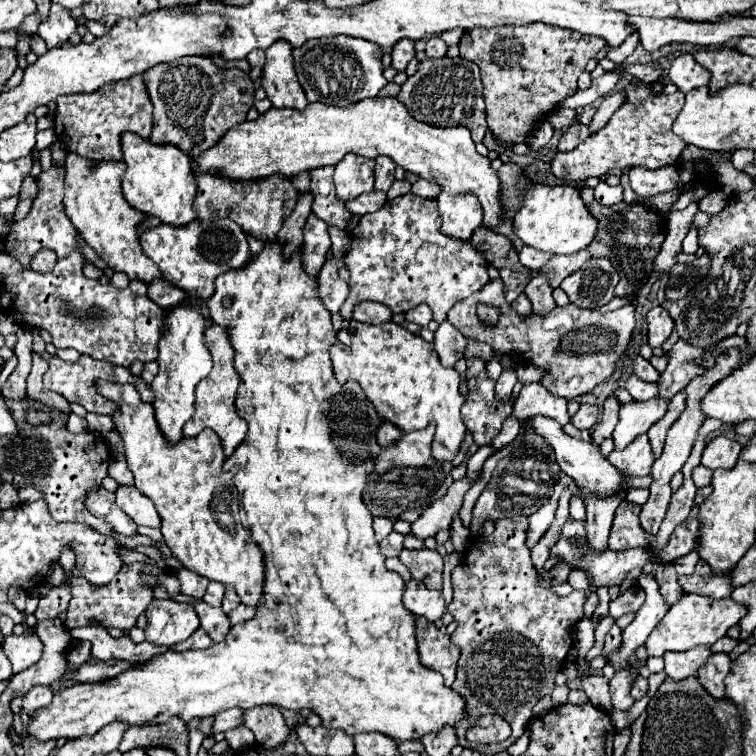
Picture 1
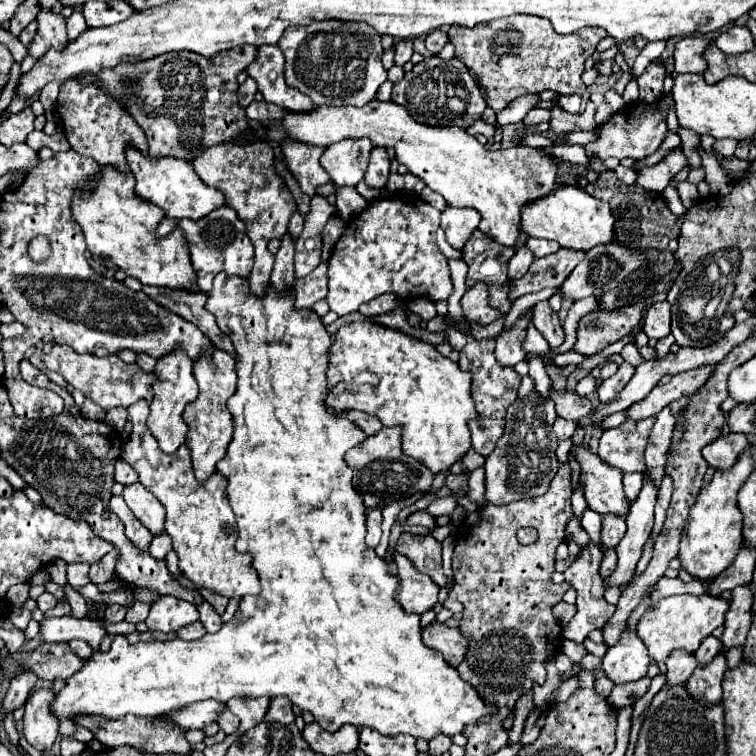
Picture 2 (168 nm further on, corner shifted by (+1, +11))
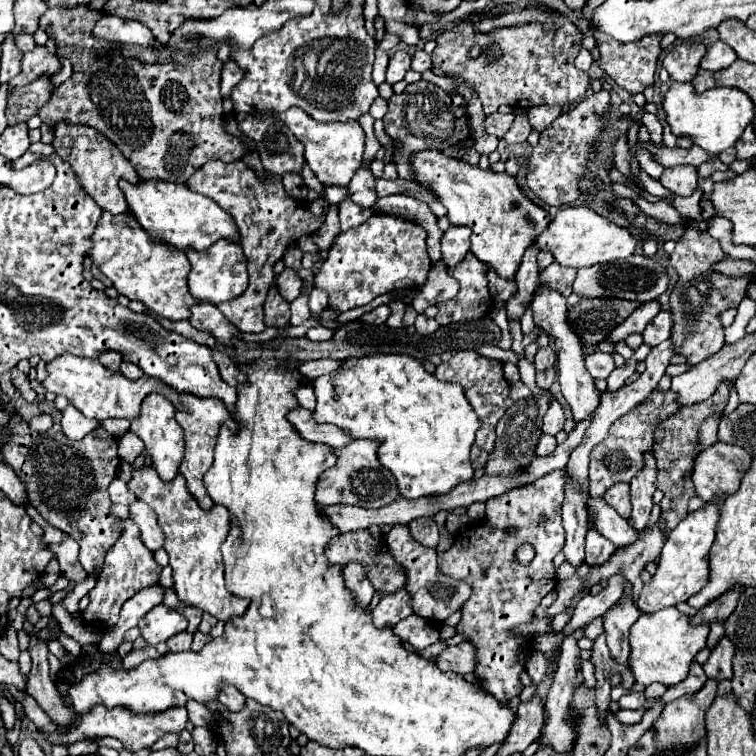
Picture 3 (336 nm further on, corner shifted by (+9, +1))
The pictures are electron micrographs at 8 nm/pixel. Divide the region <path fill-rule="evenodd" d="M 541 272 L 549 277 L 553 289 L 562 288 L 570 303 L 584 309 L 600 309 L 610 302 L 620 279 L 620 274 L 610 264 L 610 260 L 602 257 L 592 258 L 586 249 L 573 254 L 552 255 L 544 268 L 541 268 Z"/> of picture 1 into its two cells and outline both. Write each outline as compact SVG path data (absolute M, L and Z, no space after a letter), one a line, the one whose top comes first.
M586 249L573 254L552 255L552 258L548 260L544 268L541 268L541 272L549 277L553 289L555 289L560 287L563 279L582 268L589 259L590 255Z
M590 257L582 268L563 279L560 288L579 308L600 309L613 299L619 279L610 260Z

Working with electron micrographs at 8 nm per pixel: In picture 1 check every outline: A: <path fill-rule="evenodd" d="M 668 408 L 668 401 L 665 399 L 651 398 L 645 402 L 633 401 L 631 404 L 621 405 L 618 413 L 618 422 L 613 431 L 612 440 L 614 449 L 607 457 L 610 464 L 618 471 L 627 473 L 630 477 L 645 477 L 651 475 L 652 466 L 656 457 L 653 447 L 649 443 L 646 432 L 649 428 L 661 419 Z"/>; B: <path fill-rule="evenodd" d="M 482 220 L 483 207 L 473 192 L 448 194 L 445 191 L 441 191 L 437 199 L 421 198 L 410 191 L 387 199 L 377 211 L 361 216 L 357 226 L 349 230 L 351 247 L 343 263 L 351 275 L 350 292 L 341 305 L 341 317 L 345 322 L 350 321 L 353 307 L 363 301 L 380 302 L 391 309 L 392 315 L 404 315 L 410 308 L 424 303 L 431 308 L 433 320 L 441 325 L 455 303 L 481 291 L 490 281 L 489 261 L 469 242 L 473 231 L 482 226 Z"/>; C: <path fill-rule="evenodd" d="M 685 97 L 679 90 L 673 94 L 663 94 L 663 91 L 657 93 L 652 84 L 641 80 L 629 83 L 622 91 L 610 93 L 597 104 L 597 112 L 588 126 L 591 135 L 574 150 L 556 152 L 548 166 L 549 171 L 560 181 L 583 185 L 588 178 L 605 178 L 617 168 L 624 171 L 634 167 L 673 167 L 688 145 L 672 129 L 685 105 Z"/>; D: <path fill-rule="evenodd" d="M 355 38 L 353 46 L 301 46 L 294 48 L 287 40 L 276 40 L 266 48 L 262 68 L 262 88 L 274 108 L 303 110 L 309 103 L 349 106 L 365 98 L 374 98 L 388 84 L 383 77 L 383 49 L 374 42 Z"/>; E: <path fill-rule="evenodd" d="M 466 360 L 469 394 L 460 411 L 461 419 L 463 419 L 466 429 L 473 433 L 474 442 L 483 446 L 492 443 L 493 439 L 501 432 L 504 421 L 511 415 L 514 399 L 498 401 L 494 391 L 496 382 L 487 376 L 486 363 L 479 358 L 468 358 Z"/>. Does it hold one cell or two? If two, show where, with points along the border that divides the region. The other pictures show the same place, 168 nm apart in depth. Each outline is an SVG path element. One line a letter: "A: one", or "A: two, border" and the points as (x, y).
A: two, border (645, 433), (637, 435), (623, 449), (613, 449)
B: two, border (436, 199), (441, 219), (440, 229), (447, 235), (469, 240)
C: two, border (623, 90), (623, 99), (620, 104), (606, 122), (591, 134)
D: two, border (293, 49), (291, 54), (295, 74), (306, 95), (306, 99), (310, 102)
E: one

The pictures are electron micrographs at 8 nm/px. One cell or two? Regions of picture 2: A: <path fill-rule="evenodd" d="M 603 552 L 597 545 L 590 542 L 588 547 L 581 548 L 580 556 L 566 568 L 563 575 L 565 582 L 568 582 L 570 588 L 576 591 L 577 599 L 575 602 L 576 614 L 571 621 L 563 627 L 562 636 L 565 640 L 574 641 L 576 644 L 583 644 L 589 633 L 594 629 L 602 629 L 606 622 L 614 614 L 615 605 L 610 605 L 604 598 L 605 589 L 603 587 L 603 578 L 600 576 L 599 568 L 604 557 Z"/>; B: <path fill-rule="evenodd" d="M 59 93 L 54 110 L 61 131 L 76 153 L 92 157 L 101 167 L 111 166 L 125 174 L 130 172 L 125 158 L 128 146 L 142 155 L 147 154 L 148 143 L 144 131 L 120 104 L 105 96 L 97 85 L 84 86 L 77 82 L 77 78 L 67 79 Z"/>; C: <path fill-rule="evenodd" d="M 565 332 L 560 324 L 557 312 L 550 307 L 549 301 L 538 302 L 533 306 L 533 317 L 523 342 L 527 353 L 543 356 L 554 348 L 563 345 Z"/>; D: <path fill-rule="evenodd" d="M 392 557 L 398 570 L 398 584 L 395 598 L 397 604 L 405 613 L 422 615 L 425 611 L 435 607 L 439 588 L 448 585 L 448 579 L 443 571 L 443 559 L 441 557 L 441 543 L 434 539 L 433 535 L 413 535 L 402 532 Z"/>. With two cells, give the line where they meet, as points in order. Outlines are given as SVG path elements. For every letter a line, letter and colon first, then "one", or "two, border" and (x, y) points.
A: one
B: one
C: two, border (531, 324), (541, 334), (551, 349)
D: two, border (395, 552), (402, 554), (438, 588)

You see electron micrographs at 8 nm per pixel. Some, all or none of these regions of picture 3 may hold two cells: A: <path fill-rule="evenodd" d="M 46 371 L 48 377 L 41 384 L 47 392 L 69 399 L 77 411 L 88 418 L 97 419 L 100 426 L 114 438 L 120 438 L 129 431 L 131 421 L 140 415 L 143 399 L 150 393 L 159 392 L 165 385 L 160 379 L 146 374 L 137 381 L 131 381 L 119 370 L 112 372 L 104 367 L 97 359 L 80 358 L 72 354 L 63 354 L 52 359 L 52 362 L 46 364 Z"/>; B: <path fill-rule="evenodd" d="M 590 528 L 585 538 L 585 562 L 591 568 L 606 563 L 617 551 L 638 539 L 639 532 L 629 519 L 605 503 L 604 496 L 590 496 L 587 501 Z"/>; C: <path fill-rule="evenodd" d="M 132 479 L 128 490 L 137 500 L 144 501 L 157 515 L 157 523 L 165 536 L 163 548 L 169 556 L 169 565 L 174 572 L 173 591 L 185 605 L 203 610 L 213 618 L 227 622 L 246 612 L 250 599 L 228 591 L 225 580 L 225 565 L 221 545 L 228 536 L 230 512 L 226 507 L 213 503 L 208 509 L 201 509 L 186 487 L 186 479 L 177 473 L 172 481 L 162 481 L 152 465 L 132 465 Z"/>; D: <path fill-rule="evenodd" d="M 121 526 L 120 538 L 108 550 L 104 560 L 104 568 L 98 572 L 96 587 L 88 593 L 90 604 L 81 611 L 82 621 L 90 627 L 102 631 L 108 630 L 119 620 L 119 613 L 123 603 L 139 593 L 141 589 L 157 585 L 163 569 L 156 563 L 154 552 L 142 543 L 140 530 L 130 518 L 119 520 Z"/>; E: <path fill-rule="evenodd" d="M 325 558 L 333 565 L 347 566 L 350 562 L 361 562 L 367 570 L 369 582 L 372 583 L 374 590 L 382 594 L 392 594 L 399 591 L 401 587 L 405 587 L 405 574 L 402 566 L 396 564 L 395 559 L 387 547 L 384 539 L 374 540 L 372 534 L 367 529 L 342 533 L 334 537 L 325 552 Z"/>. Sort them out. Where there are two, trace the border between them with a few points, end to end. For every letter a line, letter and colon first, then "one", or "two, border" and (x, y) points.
A: two, border (100, 422), (110, 417), (125, 417), (130, 422)
B: two, border (590, 527), (595, 528), (616, 548)
C: one
D: one
E: one

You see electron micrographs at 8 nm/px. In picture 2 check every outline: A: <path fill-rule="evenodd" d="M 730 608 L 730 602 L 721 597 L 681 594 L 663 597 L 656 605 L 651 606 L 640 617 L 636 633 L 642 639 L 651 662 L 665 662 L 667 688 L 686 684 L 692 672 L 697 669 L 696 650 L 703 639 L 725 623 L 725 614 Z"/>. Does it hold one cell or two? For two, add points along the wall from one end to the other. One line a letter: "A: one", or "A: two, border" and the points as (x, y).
A: two, border (694, 654), (677, 648), (664, 661)

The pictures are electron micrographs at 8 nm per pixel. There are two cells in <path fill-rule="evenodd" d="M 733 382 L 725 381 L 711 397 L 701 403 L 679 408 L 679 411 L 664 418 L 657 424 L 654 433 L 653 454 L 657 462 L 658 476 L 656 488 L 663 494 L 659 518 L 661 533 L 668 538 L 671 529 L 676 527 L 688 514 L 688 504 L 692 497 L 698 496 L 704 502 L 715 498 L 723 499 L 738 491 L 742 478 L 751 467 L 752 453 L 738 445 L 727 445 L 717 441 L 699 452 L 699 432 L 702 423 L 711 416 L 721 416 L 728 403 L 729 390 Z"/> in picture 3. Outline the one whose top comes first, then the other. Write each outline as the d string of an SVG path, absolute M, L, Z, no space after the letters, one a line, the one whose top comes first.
M725 381L716 389L711 397L701 403L679 408L679 411L664 418L657 424L654 433L653 454L657 462L658 476L656 488L663 494L660 504L662 512L659 518L661 533L668 538L671 529L676 527L688 514L688 504L696 496L692 482L693 465L699 454L699 432L702 423L711 416L721 416L728 403L729 390L733 382Z
M717 441L696 456L693 465L692 482L696 496L704 502L711 502L715 498L723 499L738 491L742 478L751 467L753 456L747 449L738 445L727 445Z

